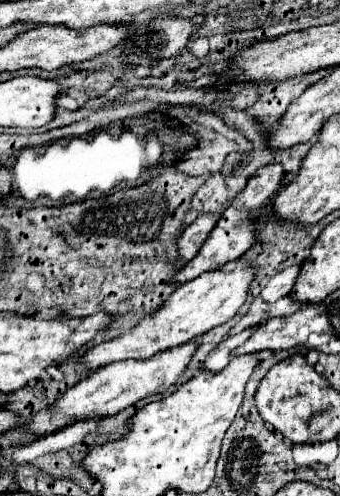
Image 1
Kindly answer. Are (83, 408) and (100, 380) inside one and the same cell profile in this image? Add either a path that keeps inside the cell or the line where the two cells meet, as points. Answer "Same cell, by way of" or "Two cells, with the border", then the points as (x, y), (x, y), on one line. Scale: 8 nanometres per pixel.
Same cell, by way of (81, 397)

